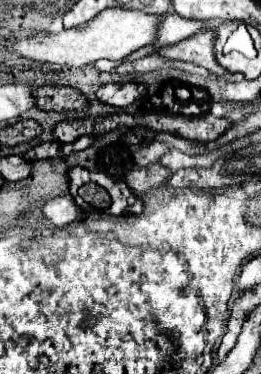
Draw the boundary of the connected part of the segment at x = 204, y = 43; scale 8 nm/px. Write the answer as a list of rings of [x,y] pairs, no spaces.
[[[206,29],[206,31],[200,31],[176,45],[166,45],[158,53],[168,59],[190,61],[194,65],[208,69],[214,75],[224,75],[226,69],[218,65],[216,55],[214,55],[214,41],[216,41],[216,33],[212,29]]]

